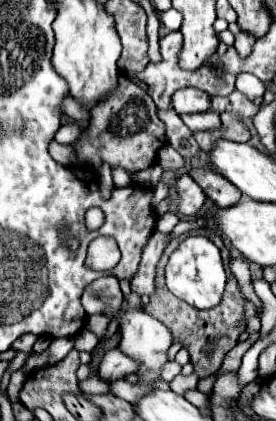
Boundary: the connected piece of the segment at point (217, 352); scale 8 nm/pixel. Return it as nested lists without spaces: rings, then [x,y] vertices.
[[[159,266],[157,270],[157,278],[155,278],[155,294],[151,296],[151,302],[147,306],[143,306],[145,312],[153,314],[157,320],[161,320],[173,334],[173,342],[181,342],[183,348],[187,348],[189,356],[191,356],[191,364],[195,368],[195,374],[199,378],[207,378],[219,372],[221,362],[225,358],[225,354],[237,344],[239,334],[245,330],[245,304],[247,300],[243,298],[243,294],[239,292],[237,280],[233,278],[233,272],[229,270],[229,266],[225,266],[227,270],[227,288],[223,294],[223,300],[219,306],[209,308],[209,310],[197,310],[189,304],[185,304],[183,300],[179,300],[177,296],[173,296],[167,286],[165,286],[165,270]]]

